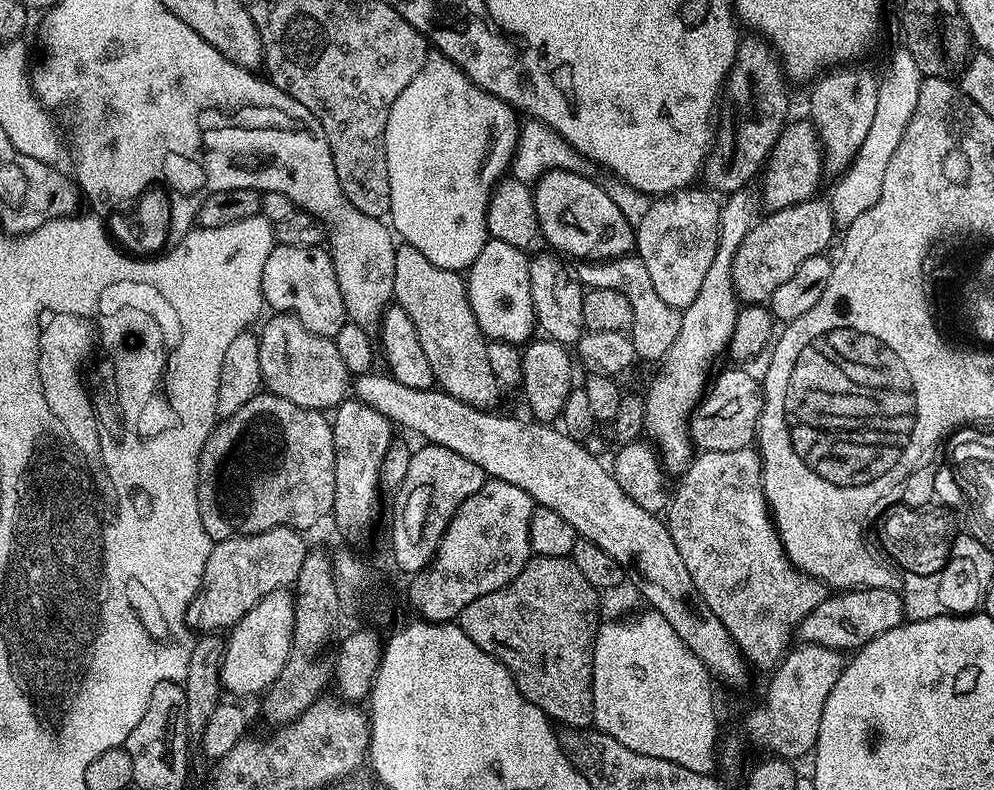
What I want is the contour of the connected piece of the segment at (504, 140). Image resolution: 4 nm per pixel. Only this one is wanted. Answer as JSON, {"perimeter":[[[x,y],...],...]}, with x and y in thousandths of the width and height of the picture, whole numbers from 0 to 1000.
{"perimeter":[[[432,70],[412,109],[396,124],[388,149],[386,199],[392,220],[392,284],[405,308],[425,316],[437,337],[466,346],[493,303],[489,266],[495,237],[512,216],[524,153],[515,133],[485,114],[453,73]]]}

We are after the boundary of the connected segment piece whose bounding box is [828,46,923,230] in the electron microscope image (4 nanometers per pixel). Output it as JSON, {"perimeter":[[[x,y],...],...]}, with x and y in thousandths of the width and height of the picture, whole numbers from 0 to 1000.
{"perimeter":[[[907,58],[902,59],[891,84],[889,96],[887,91],[884,100],[882,143],[879,144],[874,168],[871,170],[870,178],[864,186],[863,195],[857,201],[855,211],[840,229],[842,233],[838,238],[836,248],[833,249],[837,281],[840,287],[847,291],[853,289],[854,284],[868,267],[875,265],[880,256],[883,256],[892,206],[902,190],[907,171],[911,167],[911,159],[919,148],[920,138],[924,132],[924,114],[927,111],[928,101],[927,90],[915,66]]]}

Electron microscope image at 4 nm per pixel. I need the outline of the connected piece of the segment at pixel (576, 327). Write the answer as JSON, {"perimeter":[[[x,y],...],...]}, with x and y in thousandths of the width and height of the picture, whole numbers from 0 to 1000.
{"perimeter":[[[547,316],[544,324],[536,323],[532,328],[533,376],[536,378],[538,409],[542,419],[547,419],[544,422],[550,429],[559,430],[568,438],[577,438],[590,419],[586,403],[586,382],[590,366],[580,354],[578,343],[574,338],[570,339],[566,332],[568,333],[562,323],[551,316]]]}

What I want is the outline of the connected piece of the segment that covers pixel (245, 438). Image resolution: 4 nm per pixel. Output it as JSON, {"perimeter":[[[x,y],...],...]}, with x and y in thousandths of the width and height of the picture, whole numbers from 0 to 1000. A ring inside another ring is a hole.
{"perimeter":[[[269,494],[263,495],[262,500],[252,504],[247,514],[242,514],[235,519],[235,524],[224,528],[205,561],[199,600],[199,646],[203,666],[207,666],[207,676],[211,676],[216,686],[236,678],[260,676],[277,667],[309,671],[308,668],[316,667],[321,658],[331,657],[336,641],[337,578],[334,534],[325,520],[306,518]],[[254,577],[262,577],[258,590],[264,590],[264,635],[260,635],[260,641],[264,641],[264,661],[247,661],[247,587],[254,587],[247,580],[256,582]]]}

